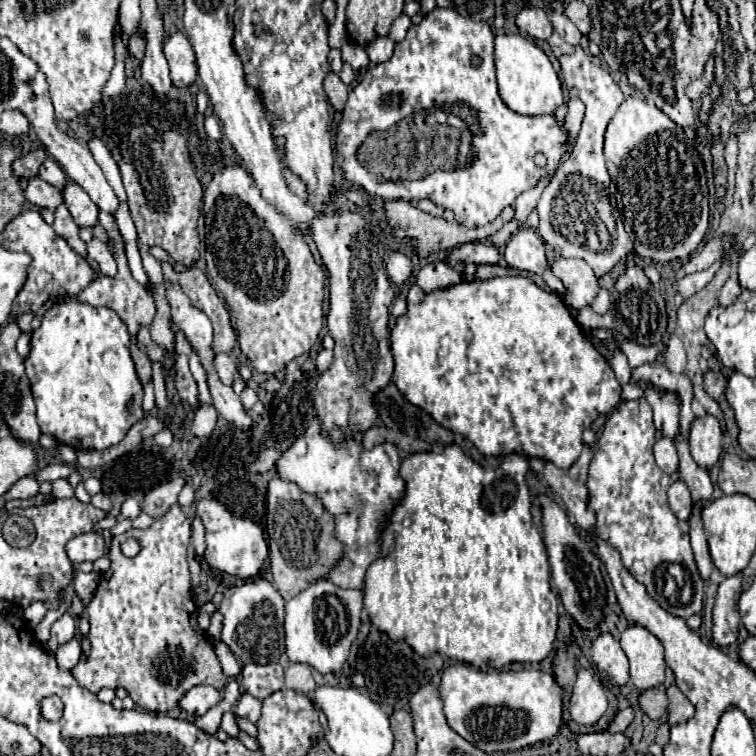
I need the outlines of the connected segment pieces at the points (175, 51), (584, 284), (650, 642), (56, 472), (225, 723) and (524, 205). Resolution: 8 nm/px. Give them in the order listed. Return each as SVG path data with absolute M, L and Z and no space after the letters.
M177 32L169 36L169 40L163 46L163 56L169 62L169 76L175 88L187 88L197 78L197 62L195 52L191 48L191 42L185 34Z
M559 258L551 264L553 274L563 282L567 290L567 304L581 310L591 306L599 292L599 282L585 260L579 258Z
M629 626L621 634L621 648L631 666L631 680L639 690L649 690L665 680L663 644L643 626Z
M52 464L39 469L34 477L38 482L53 481L60 477L68 477L74 471L73 468L64 464Z
M225 712L225 714L223 714L223 720L221 720L221 730L225 730L229 736L237 738L237 734L239 734L239 728L237 728L235 714L233 714L233 712Z
M545 176L535 188L531 188L531 192L523 192L523 196L519 196L519 200L515 202L515 216L513 216L513 220L515 220L519 226L523 226L523 224L527 222L529 212L537 206L537 200L539 200L543 188L547 186L547 180L549 180L549 176Z

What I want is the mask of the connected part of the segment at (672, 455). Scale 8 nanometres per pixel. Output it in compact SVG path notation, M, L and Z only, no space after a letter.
M659 438L653 446L653 456L657 460L657 466L667 472L667 474L675 474L677 466L679 466L679 458L677 458L677 450L675 450L675 442L667 440L667 438Z

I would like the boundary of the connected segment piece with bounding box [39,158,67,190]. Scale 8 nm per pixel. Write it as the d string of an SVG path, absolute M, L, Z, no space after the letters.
M47 158L47 160L43 162L43 166L41 166L41 170L39 170L39 176L43 176L43 180L55 184L55 186L61 188L61 190L67 186L67 176L65 176L65 172L63 172L61 166L59 166L55 160L51 160L51 158Z

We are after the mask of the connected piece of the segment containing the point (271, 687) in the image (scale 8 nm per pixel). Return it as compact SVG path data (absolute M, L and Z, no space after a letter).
M245 664L241 670L241 686L265 700L271 692L283 688L283 668L281 664Z

